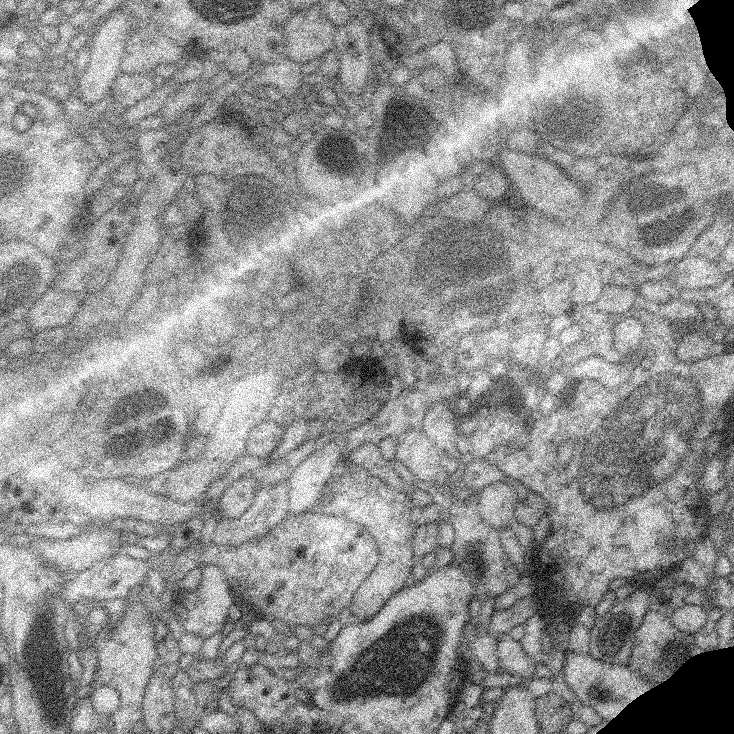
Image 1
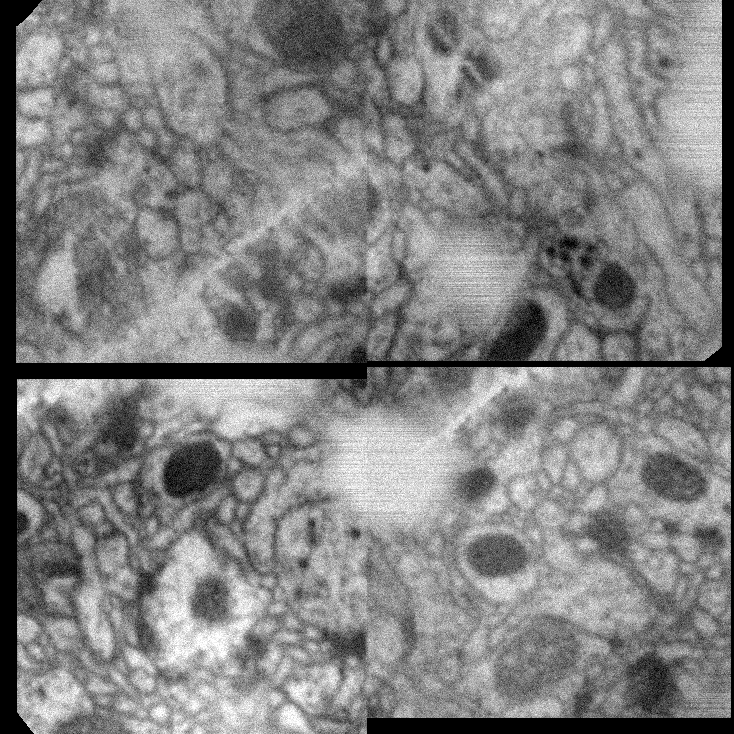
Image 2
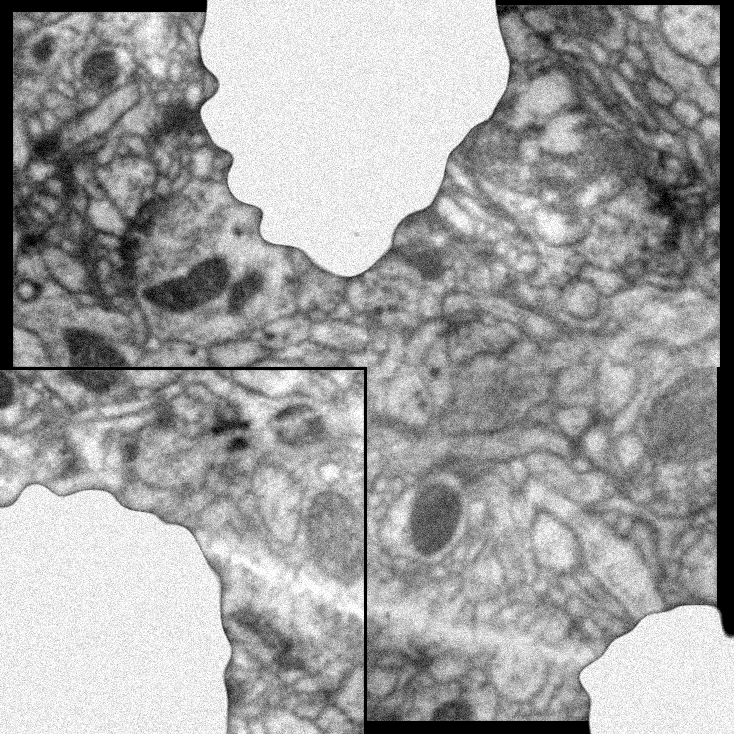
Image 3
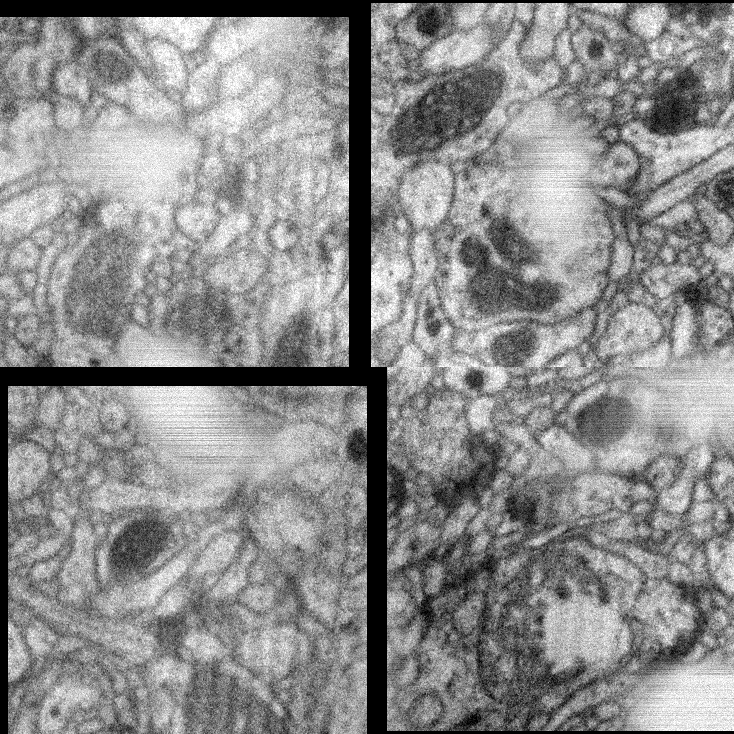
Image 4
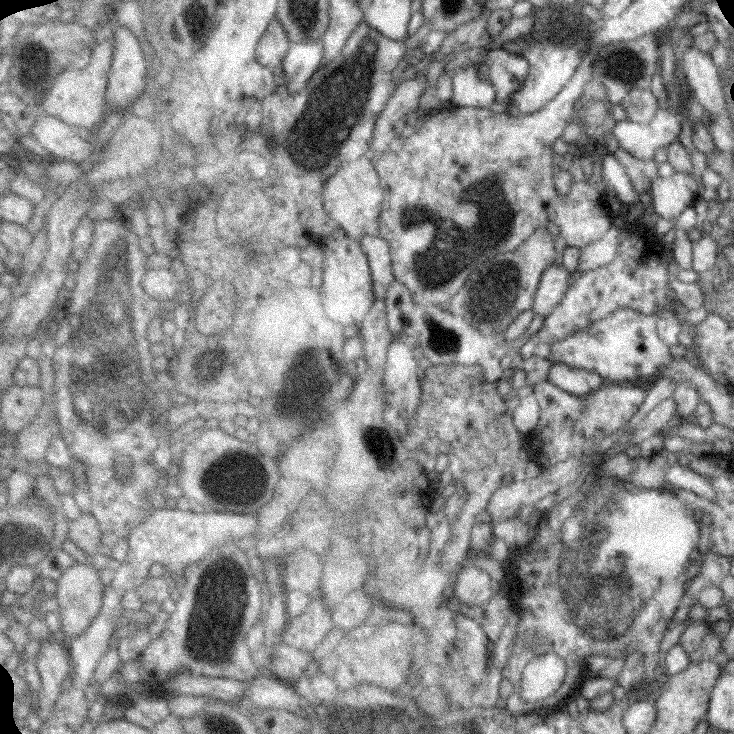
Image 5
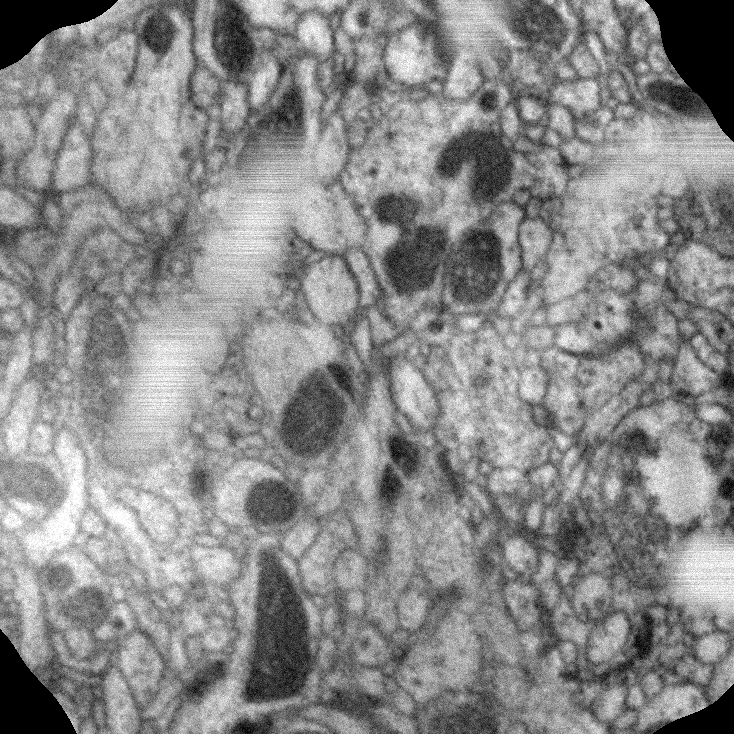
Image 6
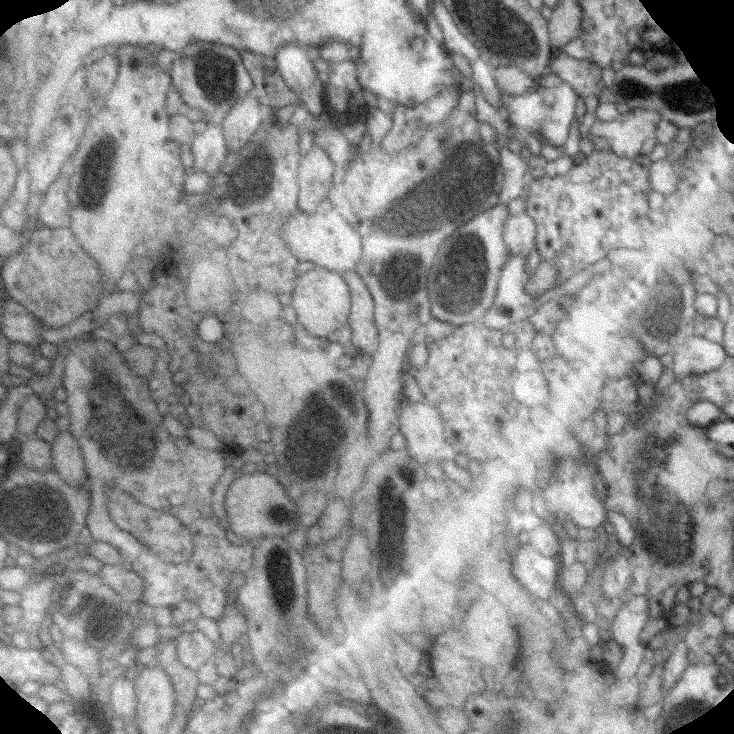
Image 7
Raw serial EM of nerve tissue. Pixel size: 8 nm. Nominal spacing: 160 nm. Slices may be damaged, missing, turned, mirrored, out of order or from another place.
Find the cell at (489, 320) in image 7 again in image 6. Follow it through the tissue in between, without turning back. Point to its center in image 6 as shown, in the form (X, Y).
(515, 299)

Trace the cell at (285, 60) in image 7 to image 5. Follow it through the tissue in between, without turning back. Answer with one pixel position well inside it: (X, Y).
(392, 12)

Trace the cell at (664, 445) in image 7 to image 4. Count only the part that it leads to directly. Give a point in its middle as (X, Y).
(579, 601)

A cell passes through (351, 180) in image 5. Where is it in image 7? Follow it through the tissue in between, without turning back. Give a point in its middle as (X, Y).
(327, 237)

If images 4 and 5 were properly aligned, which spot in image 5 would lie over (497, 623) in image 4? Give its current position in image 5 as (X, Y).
(571, 561)

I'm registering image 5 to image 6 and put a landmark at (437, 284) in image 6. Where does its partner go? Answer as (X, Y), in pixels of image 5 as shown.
(454, 301)

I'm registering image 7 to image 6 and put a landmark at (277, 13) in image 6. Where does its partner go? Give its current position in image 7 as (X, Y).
(249, 29)

